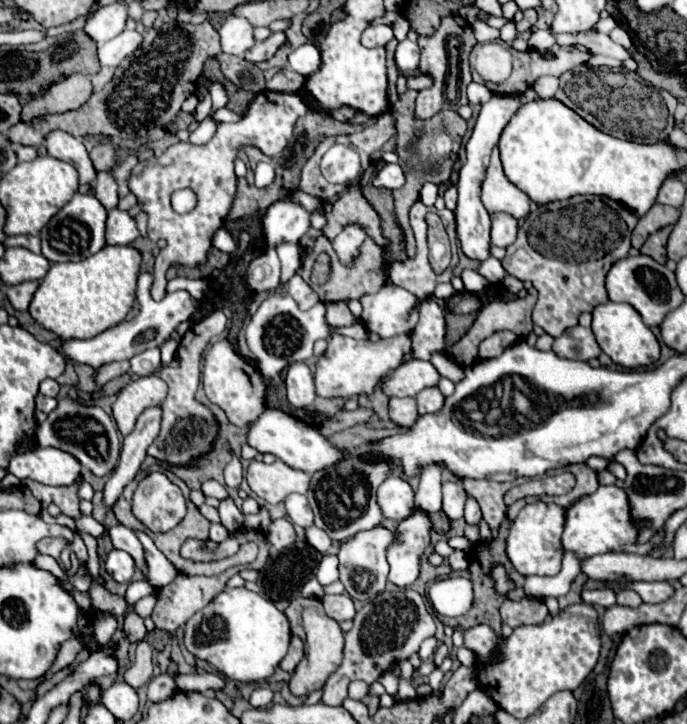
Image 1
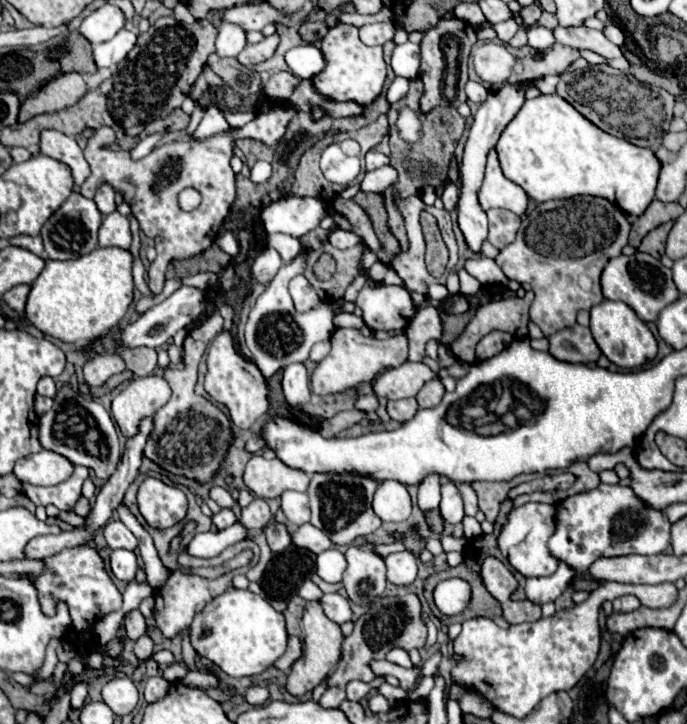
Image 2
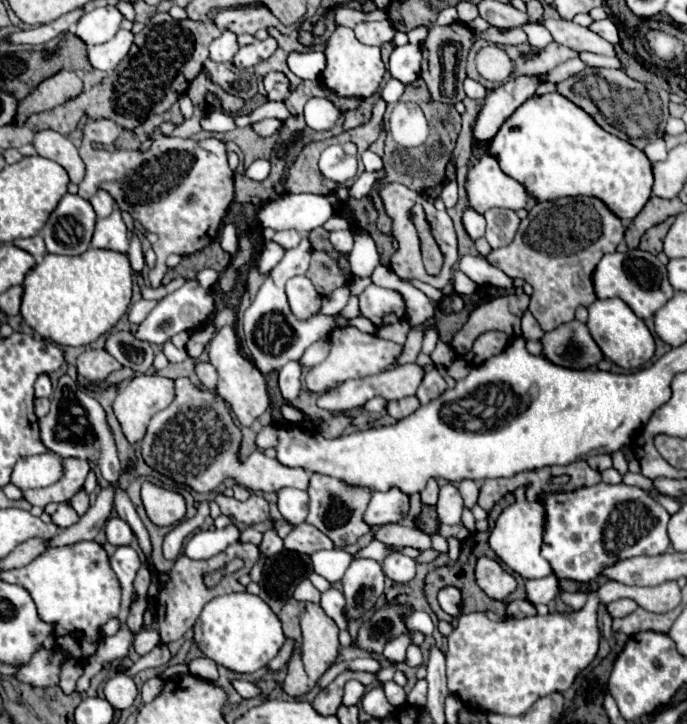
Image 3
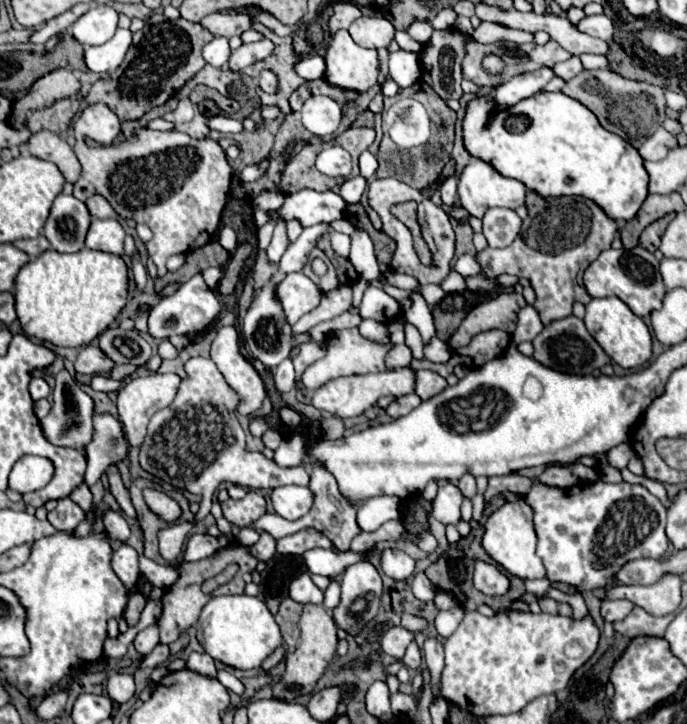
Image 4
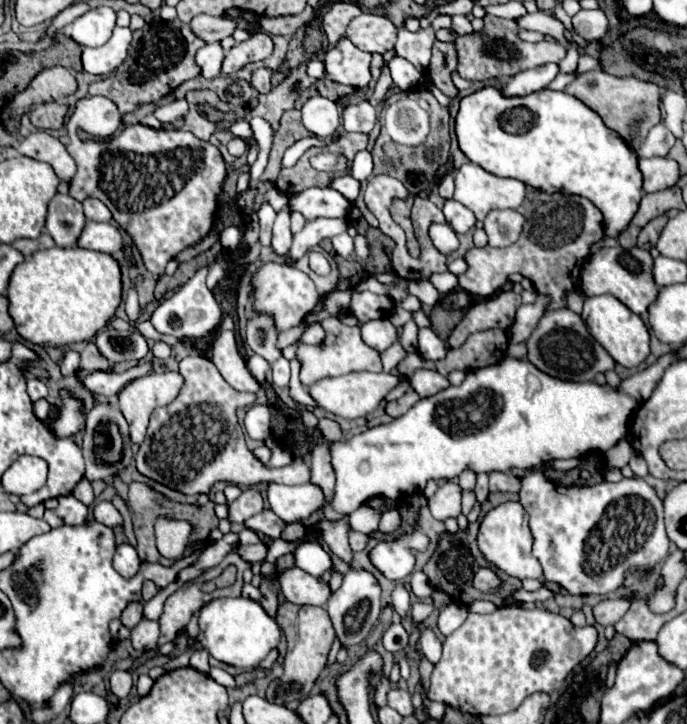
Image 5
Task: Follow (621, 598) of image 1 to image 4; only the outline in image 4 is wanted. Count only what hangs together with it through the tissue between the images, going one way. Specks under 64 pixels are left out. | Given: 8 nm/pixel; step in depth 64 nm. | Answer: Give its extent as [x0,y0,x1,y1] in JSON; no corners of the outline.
[602,600,634,622]

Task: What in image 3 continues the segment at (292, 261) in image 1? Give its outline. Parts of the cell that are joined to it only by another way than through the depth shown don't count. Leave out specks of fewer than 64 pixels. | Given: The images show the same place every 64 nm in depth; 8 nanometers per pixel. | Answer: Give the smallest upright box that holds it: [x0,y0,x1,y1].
[272,230,302,250]

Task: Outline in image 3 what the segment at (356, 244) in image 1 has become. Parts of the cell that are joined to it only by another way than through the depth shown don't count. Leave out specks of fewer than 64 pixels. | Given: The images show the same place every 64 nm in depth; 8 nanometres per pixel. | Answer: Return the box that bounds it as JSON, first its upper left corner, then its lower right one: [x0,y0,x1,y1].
[330,230,354,252]

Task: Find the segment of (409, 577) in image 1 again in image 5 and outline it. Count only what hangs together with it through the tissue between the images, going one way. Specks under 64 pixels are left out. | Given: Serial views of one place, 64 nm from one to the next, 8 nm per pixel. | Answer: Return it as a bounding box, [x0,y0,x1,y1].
[370,540,414,582]

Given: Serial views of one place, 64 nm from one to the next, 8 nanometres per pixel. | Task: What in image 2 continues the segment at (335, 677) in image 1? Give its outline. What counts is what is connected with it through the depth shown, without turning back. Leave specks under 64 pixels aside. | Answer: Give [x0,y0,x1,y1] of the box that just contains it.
[320,592,428,708]

